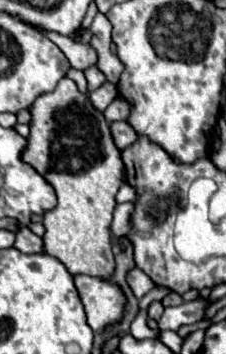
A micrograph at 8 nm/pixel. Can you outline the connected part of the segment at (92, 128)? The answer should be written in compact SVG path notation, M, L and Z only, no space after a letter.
M63 77L55 91L41 95L31 107L31 135L23 161L35 167L57 193L57 207L43 215L45 253L57 257L71 275L111 279L115 259L111 251L111 219L115 193L125 183L125 167L103 113L95 111L73 79Z

